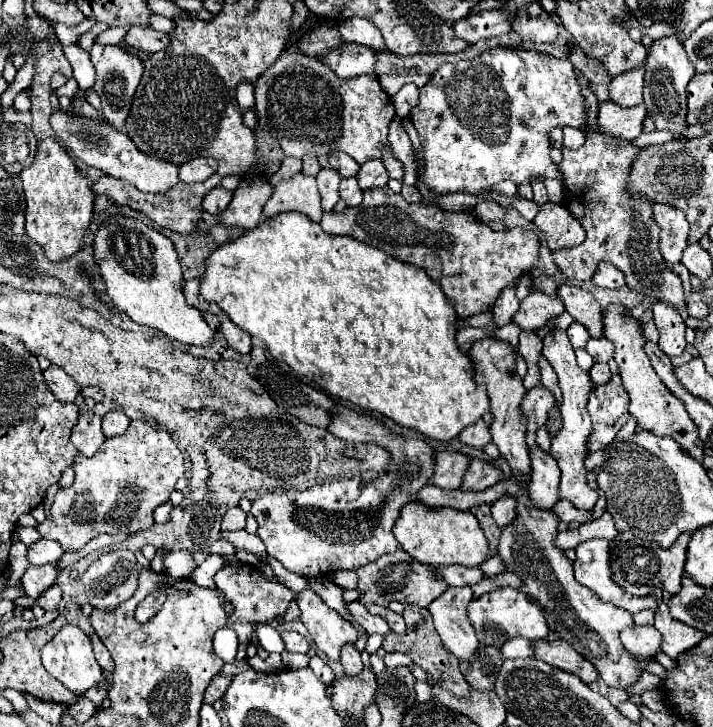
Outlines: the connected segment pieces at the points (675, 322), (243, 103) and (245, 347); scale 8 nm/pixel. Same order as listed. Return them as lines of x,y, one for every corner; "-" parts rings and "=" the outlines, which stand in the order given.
657,301
653,305
653,313
655,325
659,329
659,349
669,357
681,355
687,341
685,341
685,323
679,311
663,301
=
243,81
239,85
239,89
237,89
237,101
239,101
241,111
245,111
245,109
249,109
253,105
253,85
251,83
=
229,319
223,321
221,325
221,333
227,339
227,343
241,355
249,355
251,353
251,335
245,333
243,329
239,329
235,323
231,323

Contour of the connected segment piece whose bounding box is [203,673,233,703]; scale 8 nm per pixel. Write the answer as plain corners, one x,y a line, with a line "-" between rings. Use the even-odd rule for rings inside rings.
225,673
215,675
213,681
211,681
211,685
209,685
207,691
205,691
203,701
205,701
205,703
215,703
217,699
221,699
221,697
225,695
225,691
227,691
231,679
233,679
233,675
225,675

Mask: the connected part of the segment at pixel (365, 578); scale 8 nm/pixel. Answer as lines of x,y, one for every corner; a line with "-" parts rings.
397,549
393,555
383,555
375,563
357,569
359,591
363,593
359,601
363,605
371,605
371,603
387,605
391,599
397,599
405,605
429,607
429,603
433,599
437,599
449,587
447,583
443,583
443,579
439,579
435,575
435,571
437,571
435,567
427,567
427,565
411,559
411,555
407,555
403,549

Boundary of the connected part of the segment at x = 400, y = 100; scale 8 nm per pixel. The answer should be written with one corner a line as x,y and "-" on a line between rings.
413,83
403,85
403,87
399,89
399,93
393,95
393,105
397,105
395,111
397,111
399,117
409,115
411,109
413,109
417,103
419,103
419,87
415,87

